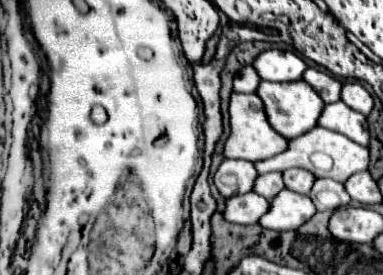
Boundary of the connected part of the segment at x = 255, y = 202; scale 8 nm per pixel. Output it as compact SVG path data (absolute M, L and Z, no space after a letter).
M253 191L245 195L237 195L227 199L225 203L225 221L237 225L253 225L261 219L261 215L269 209L269 201Z

